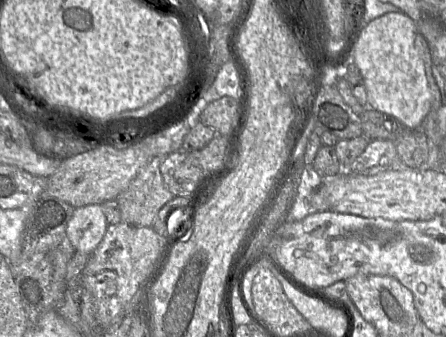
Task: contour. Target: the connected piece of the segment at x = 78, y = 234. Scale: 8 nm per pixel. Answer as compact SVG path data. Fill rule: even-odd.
M100 204L74 209L66 227L66 235L76 251L91 255L102 241L108 227Z

